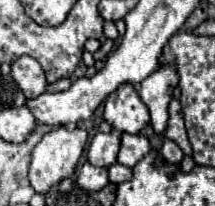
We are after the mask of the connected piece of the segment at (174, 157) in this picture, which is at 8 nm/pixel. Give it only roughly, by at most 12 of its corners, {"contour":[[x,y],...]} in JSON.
{"contour":[[164,138],[162,158],[166,162],[182,162],[180,146],[176,142]]}

